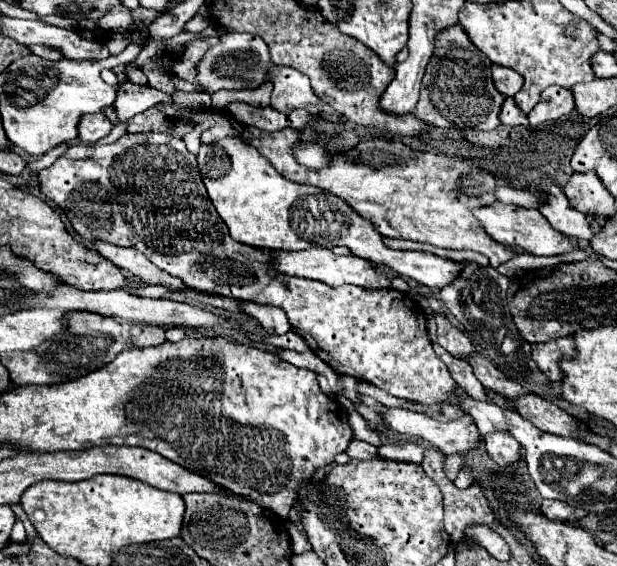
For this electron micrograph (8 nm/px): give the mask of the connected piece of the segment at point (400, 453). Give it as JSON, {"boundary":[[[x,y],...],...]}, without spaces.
{"boundary":[[[385,444],[379,448],[379,456],[387,460],[401,460],[401,462],[421,462],[423,460],[423,446],[417,444]]]}

